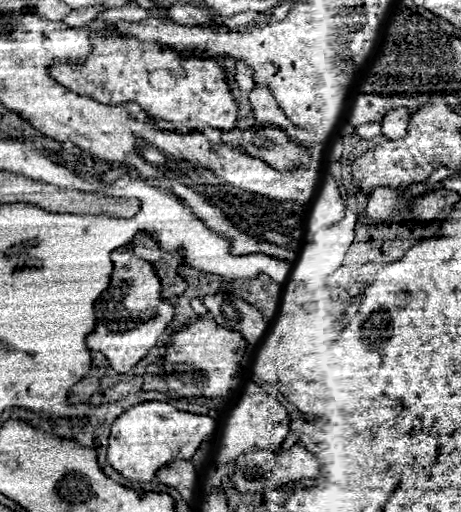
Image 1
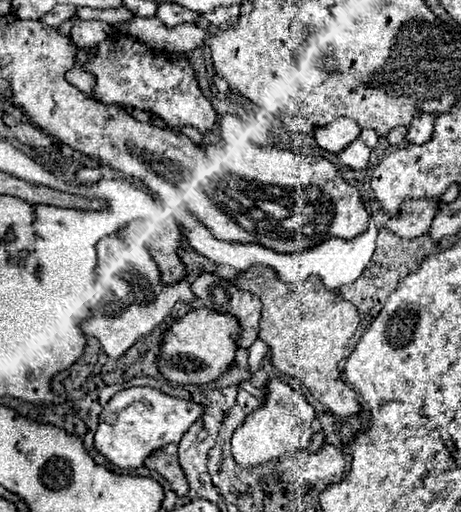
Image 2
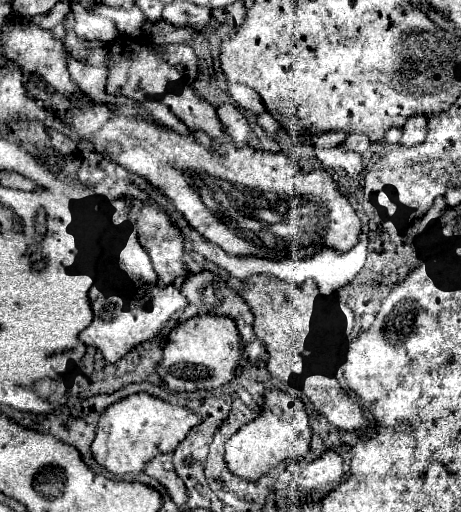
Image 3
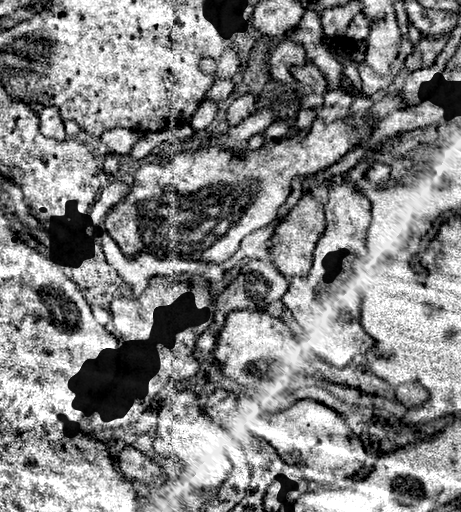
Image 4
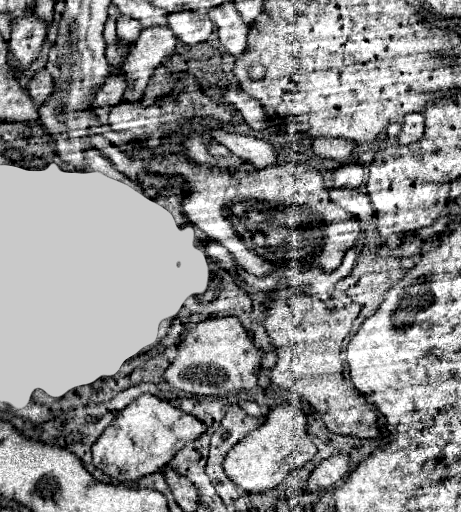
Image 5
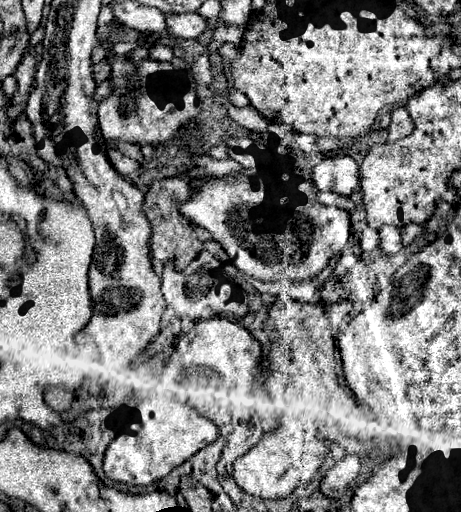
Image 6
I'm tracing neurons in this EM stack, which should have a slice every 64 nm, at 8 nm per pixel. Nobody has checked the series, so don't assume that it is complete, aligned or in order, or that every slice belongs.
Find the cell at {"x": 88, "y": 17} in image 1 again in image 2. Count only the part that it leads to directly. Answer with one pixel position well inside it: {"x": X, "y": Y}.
{"x": 61, "y": 14}

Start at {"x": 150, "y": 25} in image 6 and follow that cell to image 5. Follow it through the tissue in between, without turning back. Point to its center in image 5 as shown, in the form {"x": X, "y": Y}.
{"x": 149, "y": 16}

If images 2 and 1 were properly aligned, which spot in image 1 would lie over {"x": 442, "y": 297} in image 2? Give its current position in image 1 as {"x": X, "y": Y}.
{"x": 421, "y": 291}

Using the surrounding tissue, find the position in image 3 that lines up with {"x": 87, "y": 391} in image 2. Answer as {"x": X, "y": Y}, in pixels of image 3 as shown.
{"x": 82, "y": 396}

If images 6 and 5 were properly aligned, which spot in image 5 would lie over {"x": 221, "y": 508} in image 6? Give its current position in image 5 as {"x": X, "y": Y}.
{"x": 212, "y": 506}

